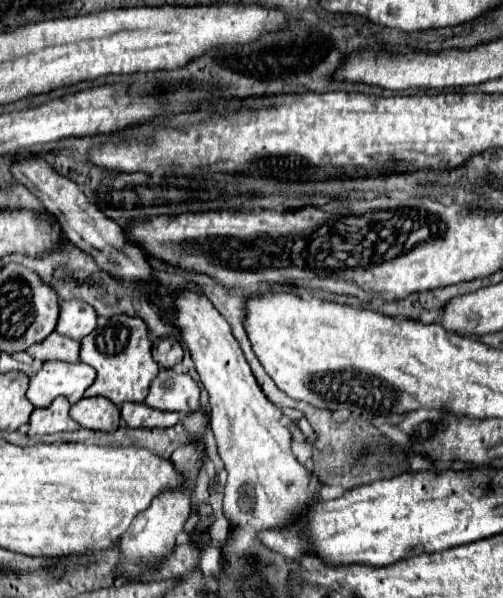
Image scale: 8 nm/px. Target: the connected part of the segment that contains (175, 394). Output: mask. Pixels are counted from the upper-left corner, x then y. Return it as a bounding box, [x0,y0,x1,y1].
[145,369,199,413]

